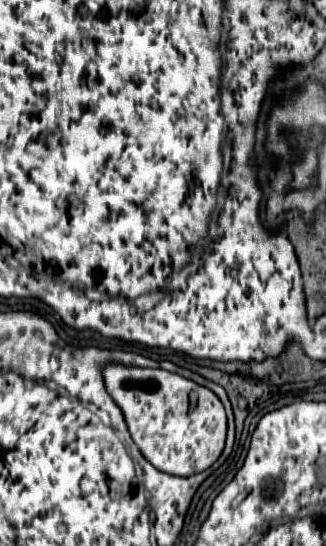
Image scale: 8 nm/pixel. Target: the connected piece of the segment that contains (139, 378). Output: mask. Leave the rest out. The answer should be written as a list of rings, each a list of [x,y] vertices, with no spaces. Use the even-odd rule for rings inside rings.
[[[106,363],[102,379],[106,391],[124,413],[132,441],[156,469],[170,475],[196,475],[220,457],[226,439],[226,413],[210,389],[164,369],[126,367],[120,363]],[[190,391],[196,393],[196,407],[188,413]]]

